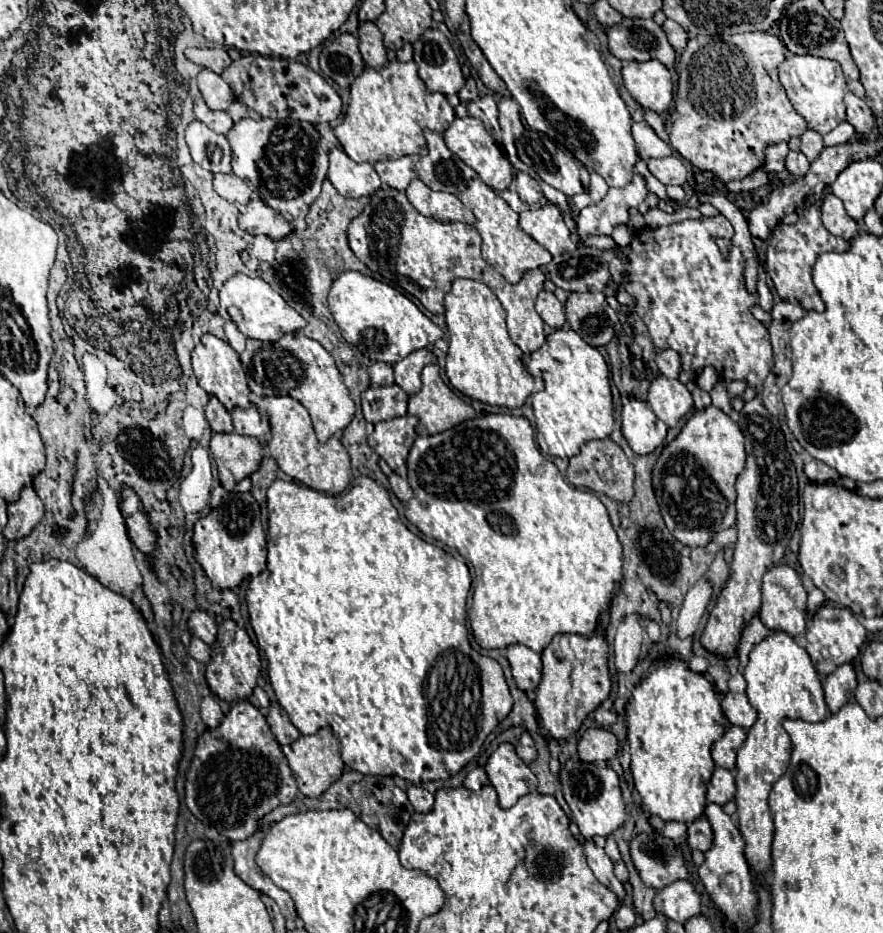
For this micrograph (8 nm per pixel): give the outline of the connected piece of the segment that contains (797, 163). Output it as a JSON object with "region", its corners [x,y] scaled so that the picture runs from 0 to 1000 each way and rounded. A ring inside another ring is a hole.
{"region":[[[894,163],[889,176],[891,176],[891,182],[894,182],[898,189],[912,189],[914,182],[916,182],[916,178],[918,178],[909,163]]]}

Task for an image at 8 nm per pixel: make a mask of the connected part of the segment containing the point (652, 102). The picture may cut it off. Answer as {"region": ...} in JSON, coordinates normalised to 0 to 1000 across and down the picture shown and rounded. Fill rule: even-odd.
{"region":[[[746,64],[710,66],[706,71],[706,88],[730,118],[751,122],[762,107],[760,79]]]}

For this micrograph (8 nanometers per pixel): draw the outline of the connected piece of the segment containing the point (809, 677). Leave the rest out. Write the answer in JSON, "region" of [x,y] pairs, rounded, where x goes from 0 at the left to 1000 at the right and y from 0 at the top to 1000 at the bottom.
{"region":[[[884,675],[873,677],[873,682],[869,682],[864,688],[860,688],[851,697],[848,710],[841,716],[841,727],[846,731],[846,748],[851,757],[857,761],[857,774],[848,780],[844,795],[835,806],[832,862],[835,862],[837,890],[844,900],[844,920],[851,926],[855,941],[866,945],[866,937],[873,928],[873,902],[875,902],[875,875],[873,875],[869,855],[871,855],[873,842],[887,832],[887,827],[891,825],[891,817],[896,812],[896,795],[894,795],[894,787],[887,782],[887,770],[914,770],[914,774],[930,774],[932,770],[937,770],[939,759],[932,750],[930,727],[914,697],[903,692],[900,686],[891,677],[884,677]]]}

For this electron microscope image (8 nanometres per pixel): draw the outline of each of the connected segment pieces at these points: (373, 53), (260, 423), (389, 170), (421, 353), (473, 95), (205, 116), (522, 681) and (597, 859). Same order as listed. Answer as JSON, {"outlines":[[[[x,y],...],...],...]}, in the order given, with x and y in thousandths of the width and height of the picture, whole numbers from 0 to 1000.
{"outlines":[[[[425,24],[407,26],[407,54],[416,71],[429,75],[438,66],[438,54],[434,49],[434,36]]],[[[284,433],[282,437],[266,437],[262,439],[262,448],[264,448],[264,457],[268,465],[277,465],[277,467],[289,467],[298,478],[305,474],[307,469],[307,459],[302,448],[298,448],[291,437]]],[[[456,167],[450,171],[434,171],[434,174],[427,174],[422,180],[429,186],[431,195],[454,206],[463,199],[468,191],[472,191],[472,182],[465,167]]],[[[477,373],[465,377],[463,382],[459,382],[456,386],[452,386],[445,394],[447,394],[447,412],[452,412],[463,424],[472,422],[477,418],[477,397],[493,388],[493,379]]],[[[529,84],[527,92],[524,92],[522,99],[520,99],[520,105],[522,105],[524,111],[529,111],[531,107],[540,107],[540,105],[542,105],[541,96],[538,94],[538,86],[536,86],[536,84]]],[[[225,105],[221,109],[221,126],[228,129],[234,137],[243,139],[246,144],[257,144],[262,139],[262,135],[264,135],[264,129],[262,129],[262,124],[257,120],[253,120],[253,118],[248,118],[248,120],[239,118],[232,111],[230,105]]],[[[581,690],[574,695],[574,707],[581,718],[581,727],[592,742],[606,740],[610,735],[610,718],[613,718],[613,701],[604,699],[592,690]]],[[[660,902],[660,911],[663,911],[667,930],[672,932],[674,941],[676,941],[685,952],[690,952],[690,954],[699,960],[699,965],[706,965],[706,962],[708,962],[708,952],[706,952],[706,947],[696,941],[696,937],[694,937],[694,924],[692,924],[690,917],[683,913],[683,909],[676,909],[672,902]]]]}

